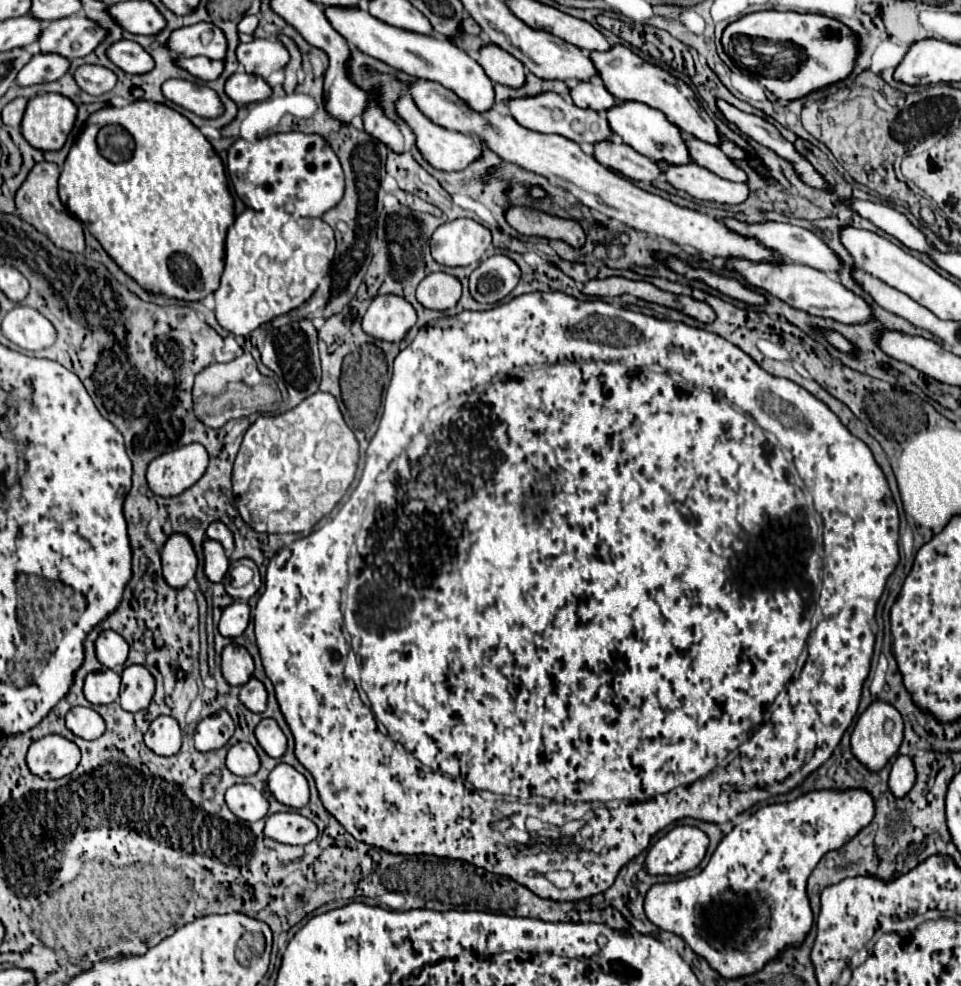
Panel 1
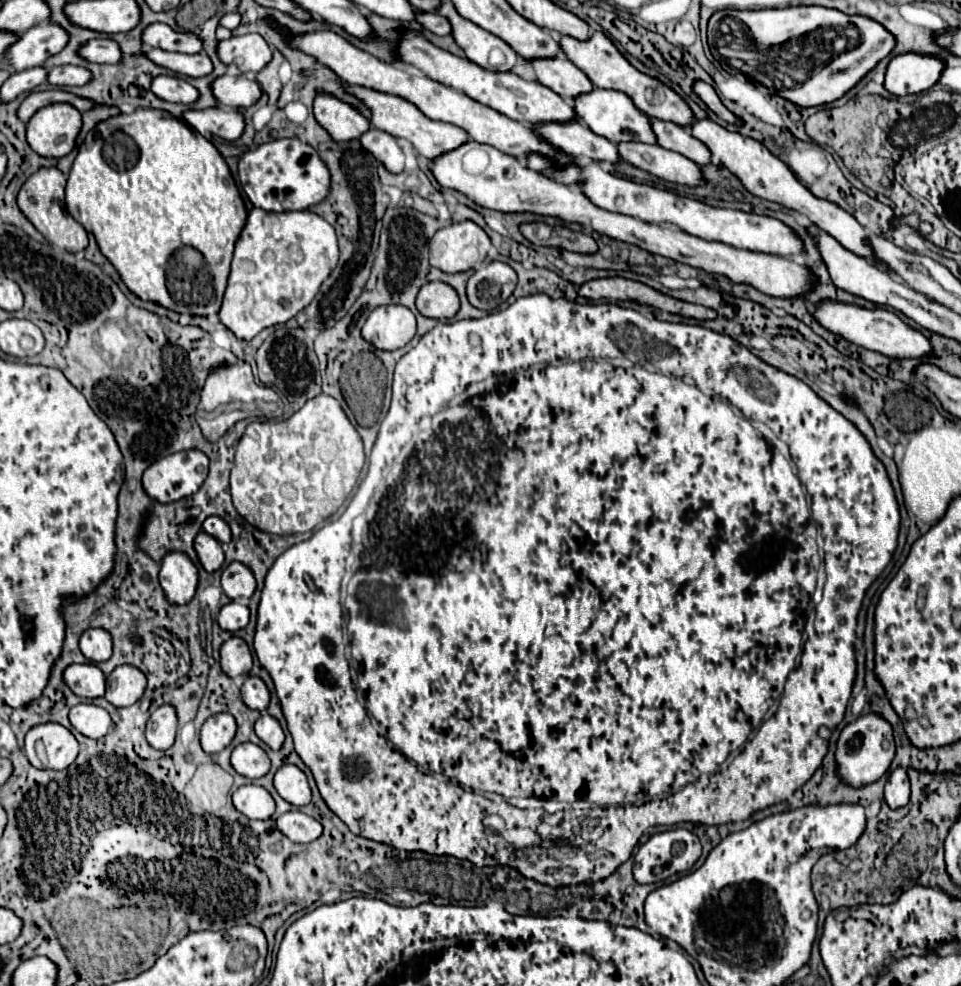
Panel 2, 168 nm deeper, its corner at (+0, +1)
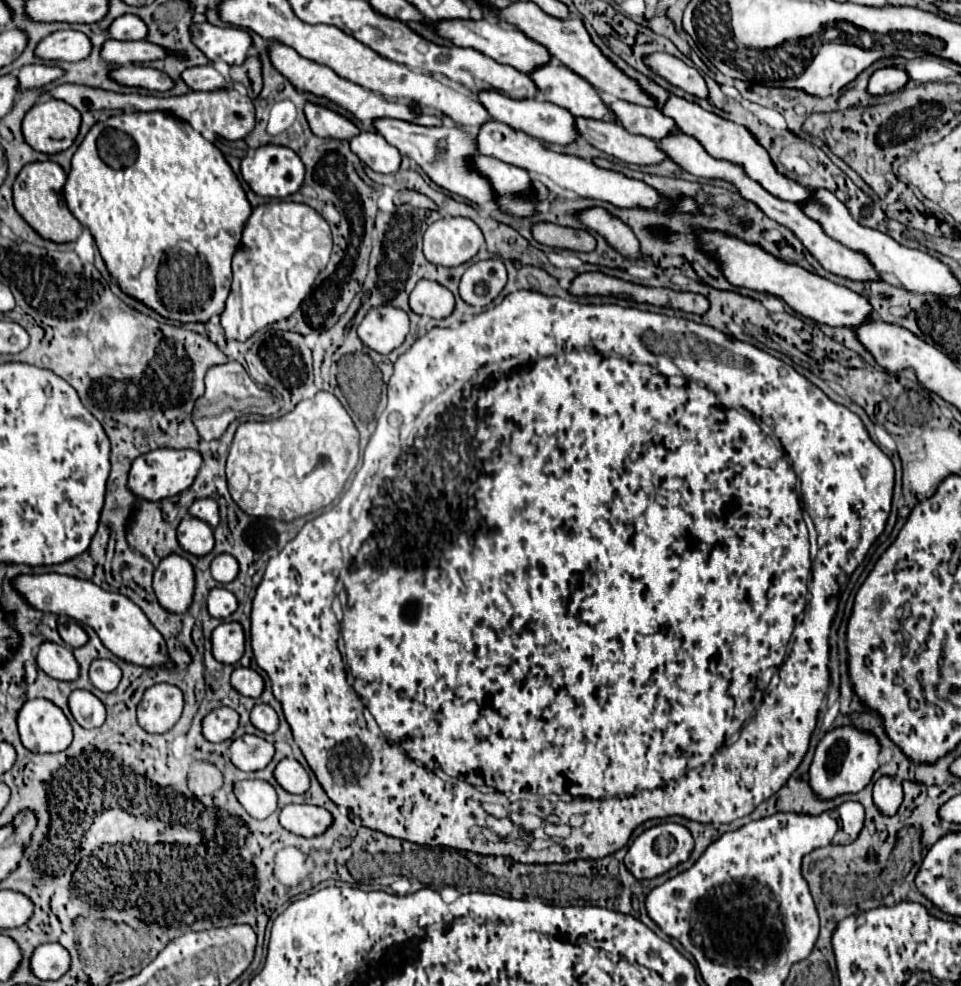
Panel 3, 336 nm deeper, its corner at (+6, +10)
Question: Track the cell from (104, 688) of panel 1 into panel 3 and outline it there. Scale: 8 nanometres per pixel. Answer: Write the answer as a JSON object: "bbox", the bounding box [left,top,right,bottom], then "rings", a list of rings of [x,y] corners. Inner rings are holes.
{"bbox":[37,642,79,682],"rings":[[[43,642],[43,646],[39,646],[37,664],[55,680],[73,682],[79,678],[79,662],[67,646]]]}

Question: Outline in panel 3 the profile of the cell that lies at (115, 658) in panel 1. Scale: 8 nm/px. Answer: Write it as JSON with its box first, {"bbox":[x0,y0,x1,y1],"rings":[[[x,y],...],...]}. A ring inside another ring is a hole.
{"bbox":[59,622,89,648],"rings":[[[69,622],[69,624],[59,626],[59,634],[65,640],[65,644],[69,644],[71,648],[81,648],[81,646],[85,646],[89,642],[87,632],[77,622]]]}

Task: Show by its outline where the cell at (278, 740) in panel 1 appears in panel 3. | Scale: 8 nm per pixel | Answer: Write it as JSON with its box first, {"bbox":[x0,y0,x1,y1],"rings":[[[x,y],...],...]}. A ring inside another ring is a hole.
{"bbox":[251,704,279,734],"rings":[[[255,704],[251,710],[251,722],[257,730],[265,732],[265,734],[273,734],[279,728],[279,720],[275,710],[269,704]]]}

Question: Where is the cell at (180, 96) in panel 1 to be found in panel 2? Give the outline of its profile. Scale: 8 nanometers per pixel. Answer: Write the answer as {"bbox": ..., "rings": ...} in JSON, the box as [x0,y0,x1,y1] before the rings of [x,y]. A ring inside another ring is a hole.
{"bbox":[151,75,199,105],"rings":[[[159,75],[157,79],[153,79],[151,91],[159,99],[173,101],[173,103],[183,103],[183,105],[189,105],[199,97],[199,93],[197,93],[197,89],[193,85],[189,85],[183,79],[169,77],[169,75]]]}

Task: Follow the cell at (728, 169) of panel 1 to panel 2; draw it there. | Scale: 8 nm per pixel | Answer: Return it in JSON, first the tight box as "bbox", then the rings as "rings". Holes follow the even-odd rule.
{"bbox":[649,119,711,165],"rings":[[[649,119],[649,123],[657,135],[659,147],[681,153],[699,165],[709,165],[711,151],[699,139],[693,139],[693,135],[689,135],[689,129],[677,127],[675,123],[665,123],[661,119]]]}

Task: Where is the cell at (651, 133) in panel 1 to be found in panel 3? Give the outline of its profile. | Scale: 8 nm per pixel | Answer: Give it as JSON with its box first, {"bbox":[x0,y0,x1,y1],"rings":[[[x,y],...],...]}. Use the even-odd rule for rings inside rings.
{"bbox":[531,60,617,122],"rings":[[[553,60],[551,66],[543,66],[543,70],[535,70],[535,74],[531,74],[531,78],[539,86],[539,92],[545,96],[545,100],[567,108],[573,116],[591,118],[591,120],[603,120],[603,122],[617,122],[615,112],[609,108],[609,104],[605,104],[605,100],[599,96],[599,92],[585,78],[581,78],[573,70],[565,68],[557,60]]]}

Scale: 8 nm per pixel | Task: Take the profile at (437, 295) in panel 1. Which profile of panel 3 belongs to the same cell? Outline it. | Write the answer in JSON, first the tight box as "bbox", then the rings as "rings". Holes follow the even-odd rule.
{"bbox":[409,280,455,318],"rings":[[[423,280],[423,282],[417,282],[415,290],[411,292],[409,306],[415,314],[423,314],[431,318],[445,318],[453,312],[455,300],[453,300],[453,294],[439,282]]]}

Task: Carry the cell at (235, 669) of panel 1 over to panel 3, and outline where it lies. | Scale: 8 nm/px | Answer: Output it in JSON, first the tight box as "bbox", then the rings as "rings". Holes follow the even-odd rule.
{"bbox":[213,622,243,664],"rings":[[[223,622],[213,630],[213,656],[223,664],[237,664],[243,656],[243,628],[239,622]]]}

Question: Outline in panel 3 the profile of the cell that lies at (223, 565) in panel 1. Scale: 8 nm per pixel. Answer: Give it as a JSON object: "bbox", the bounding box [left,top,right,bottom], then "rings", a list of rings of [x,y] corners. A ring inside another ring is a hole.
{"bbox":[177,516,215,556],"rings":[[[191,516],[183,518],[183,522],[179,524],[177,540],[181,548],[193,556],[205,556],[215,546],[213,528],[207,526],[207,522],[199,522],[199,518],[191,518]]]}

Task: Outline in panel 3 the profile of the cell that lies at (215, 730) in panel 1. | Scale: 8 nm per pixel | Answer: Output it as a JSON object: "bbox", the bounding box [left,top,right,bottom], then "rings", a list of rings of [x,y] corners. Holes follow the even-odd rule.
{"bbox":[203,706,239,742],"rings":[[[227,706],[215,708],[203,718],[203,736],[209,742],[229,740],[237,730],[237,724],[239,724],[239,714],[235,714],[235,710]]]}

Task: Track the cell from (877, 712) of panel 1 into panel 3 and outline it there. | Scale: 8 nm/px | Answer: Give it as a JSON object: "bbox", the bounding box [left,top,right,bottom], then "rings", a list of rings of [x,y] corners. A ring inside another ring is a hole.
{"bbox":[809,726,881,798],"rings":[[[841,726],[829,730],[821,738],[809,770],[815,794],[819,794],[819,798],[835,798],[847,792],[863,790],[871,782],[875,770],[879,768],[879,754],[881,754],[881,744],[877,736],[871,734],[869,730],[861,730],[857,726]]]}

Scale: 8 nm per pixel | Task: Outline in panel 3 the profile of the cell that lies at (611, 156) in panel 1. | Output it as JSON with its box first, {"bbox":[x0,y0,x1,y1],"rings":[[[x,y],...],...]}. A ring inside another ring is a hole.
{"bbox":[479,90,581,146],"rings":[[[489,90],[489,92],[479,94],[479,100],[487,108],[487,112],[491,114],[493,120],[503,122],[515,130],[523,130],[525,134],[531,134],[533,138],[539,138],[543,142],[567,146],[567,144],[581,138],[581,134],[575,126],[575,116],[567,108],[561,108],[553,102],[547,102],[543,96],[535,96],[529,100],[513,100],[503,94],[495,94],[495,90]]]}

